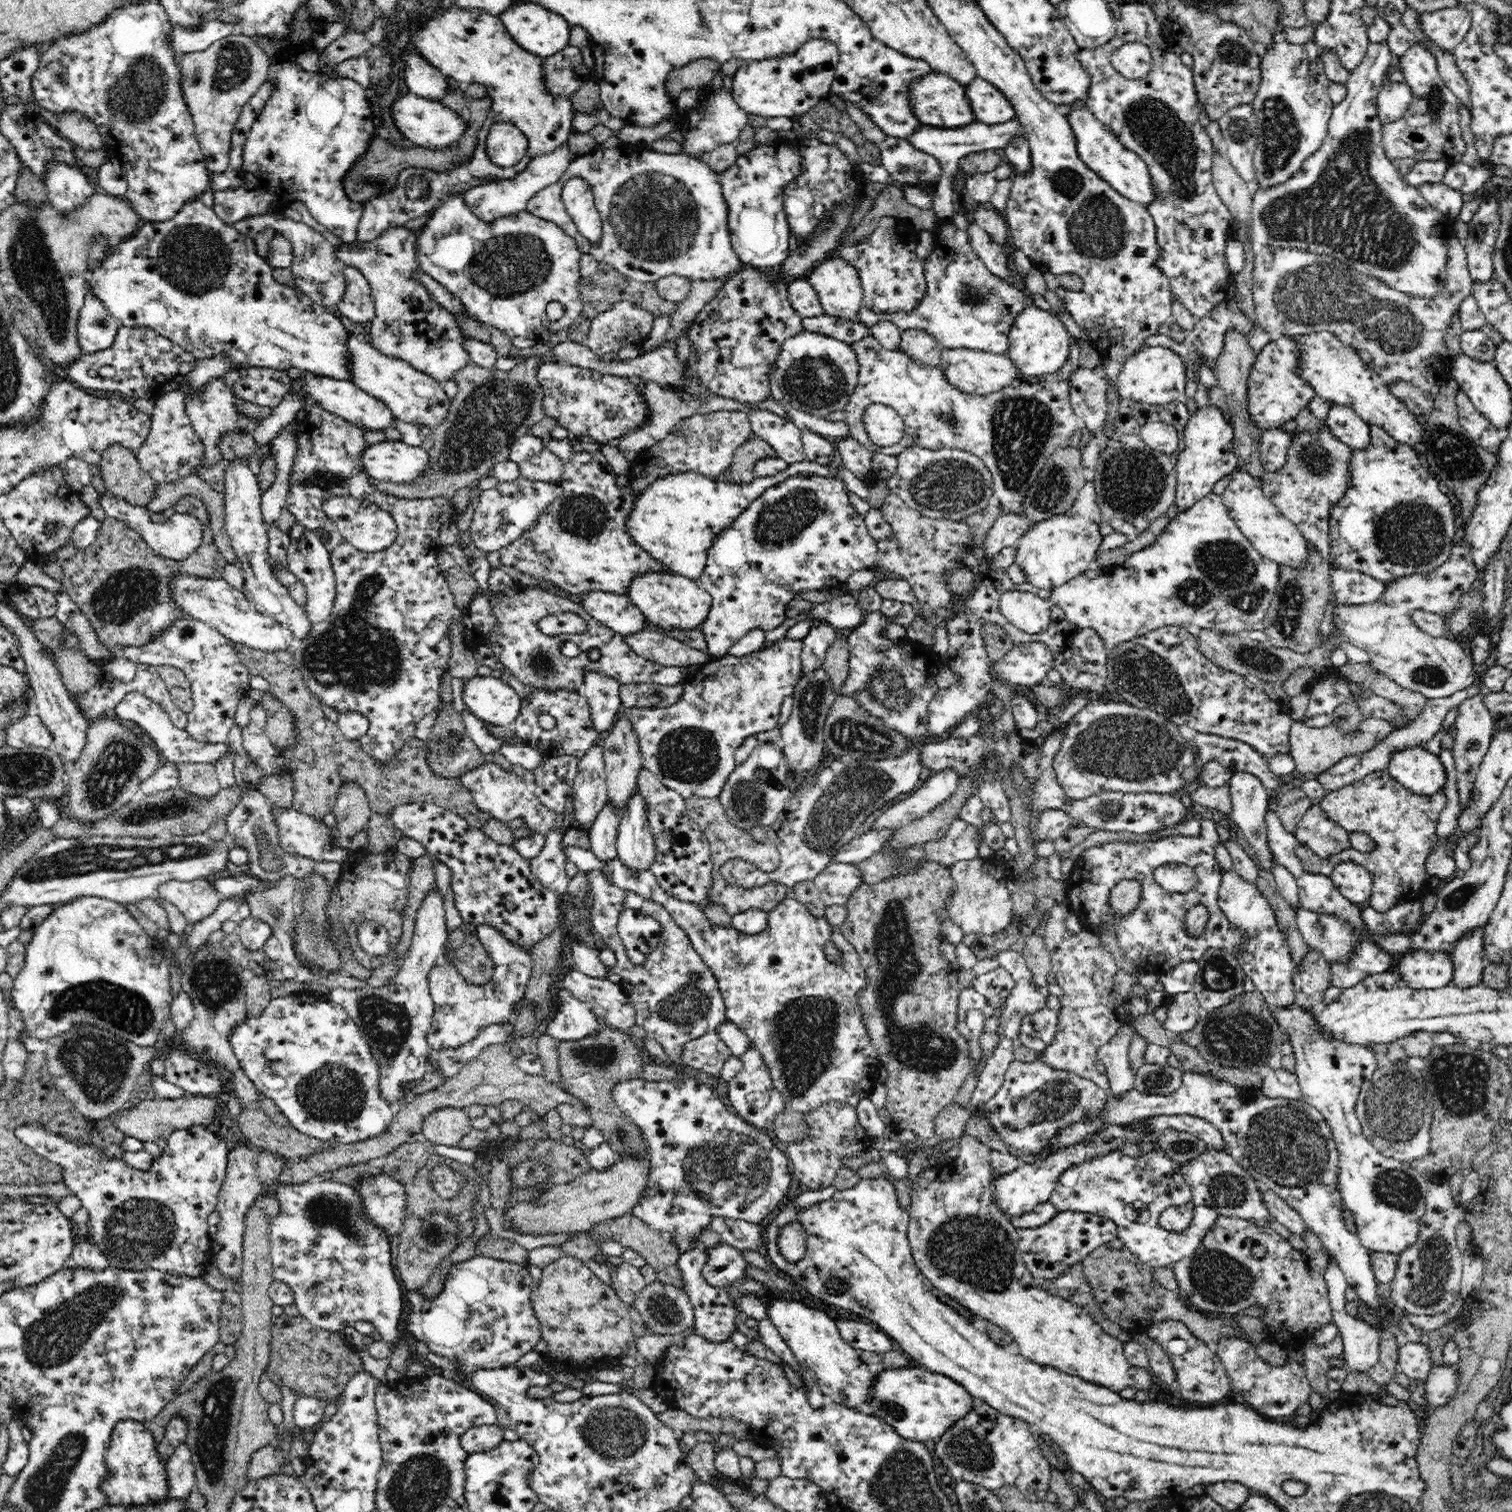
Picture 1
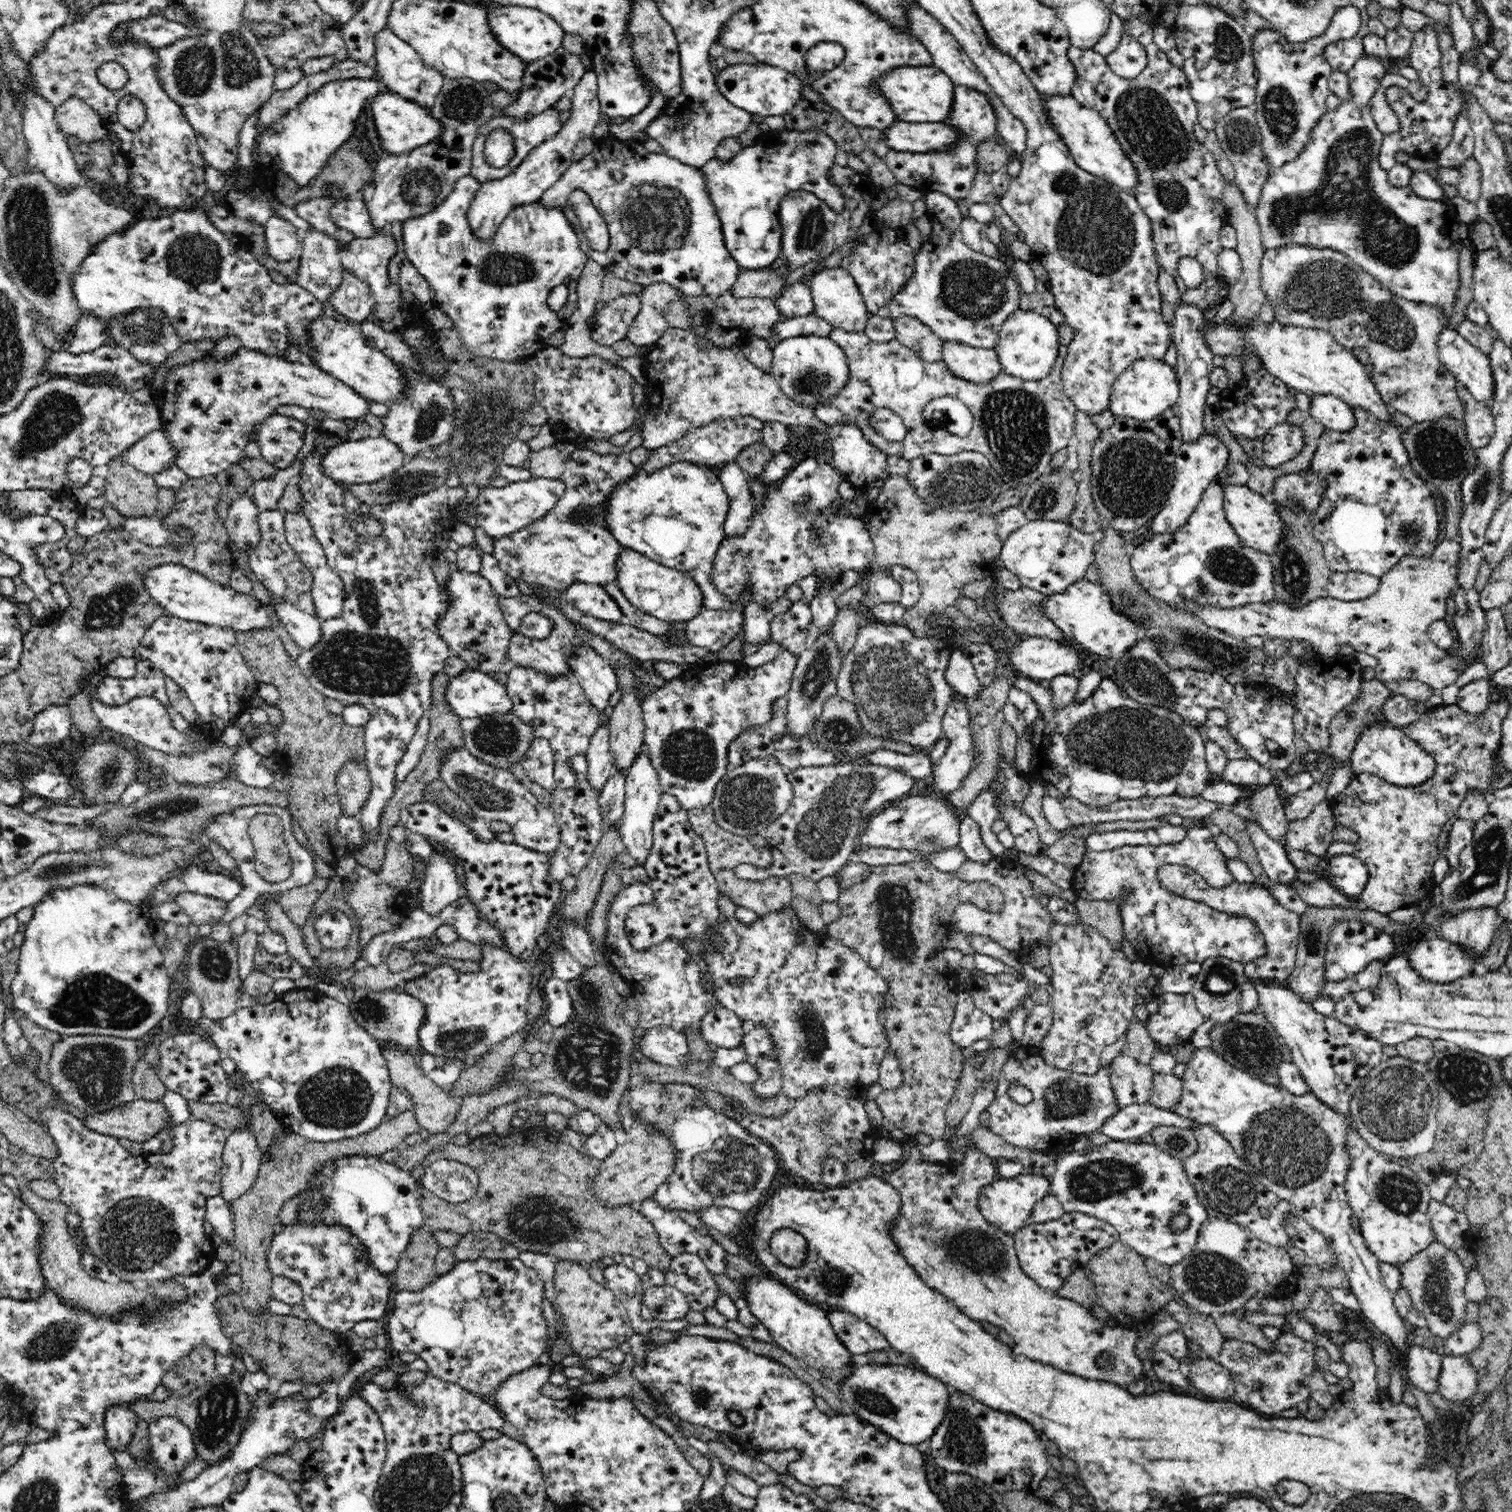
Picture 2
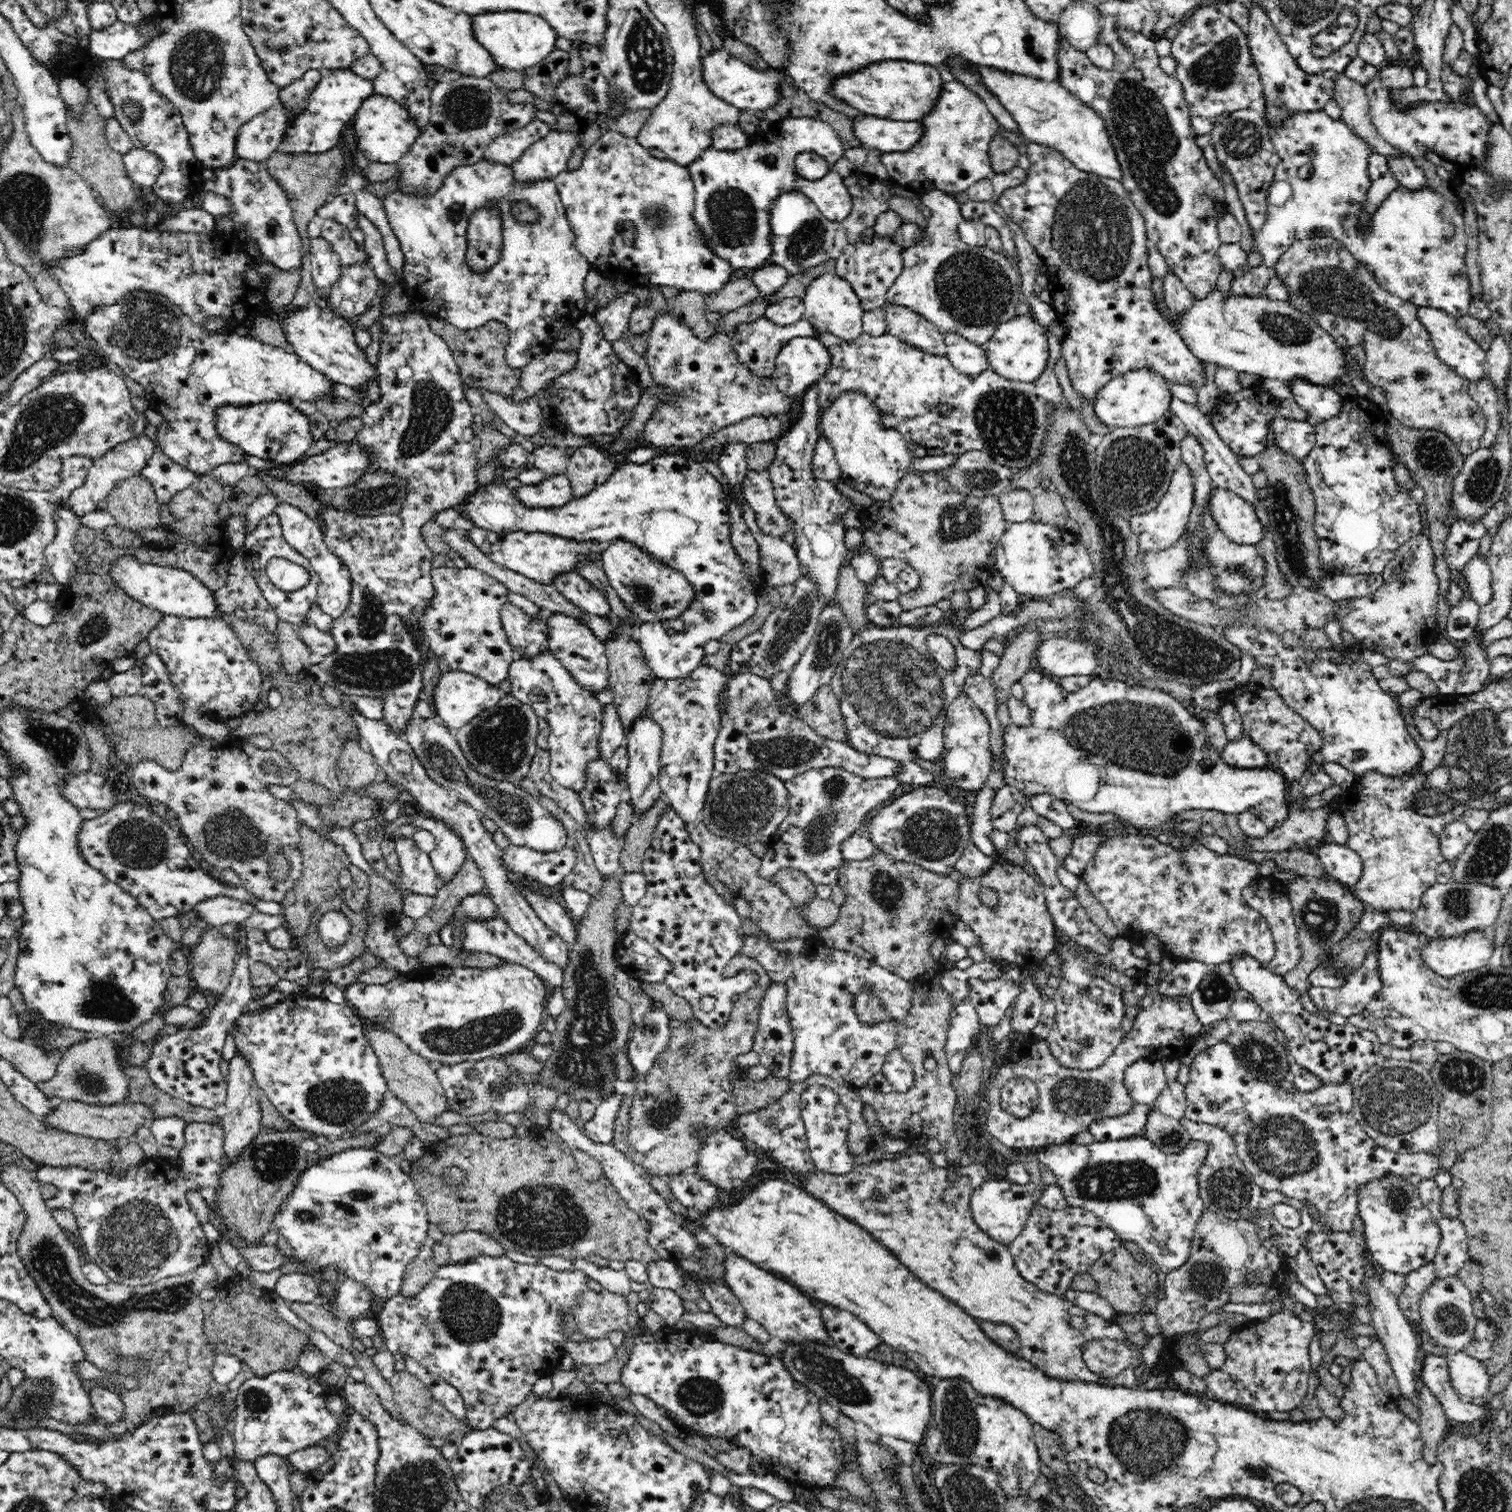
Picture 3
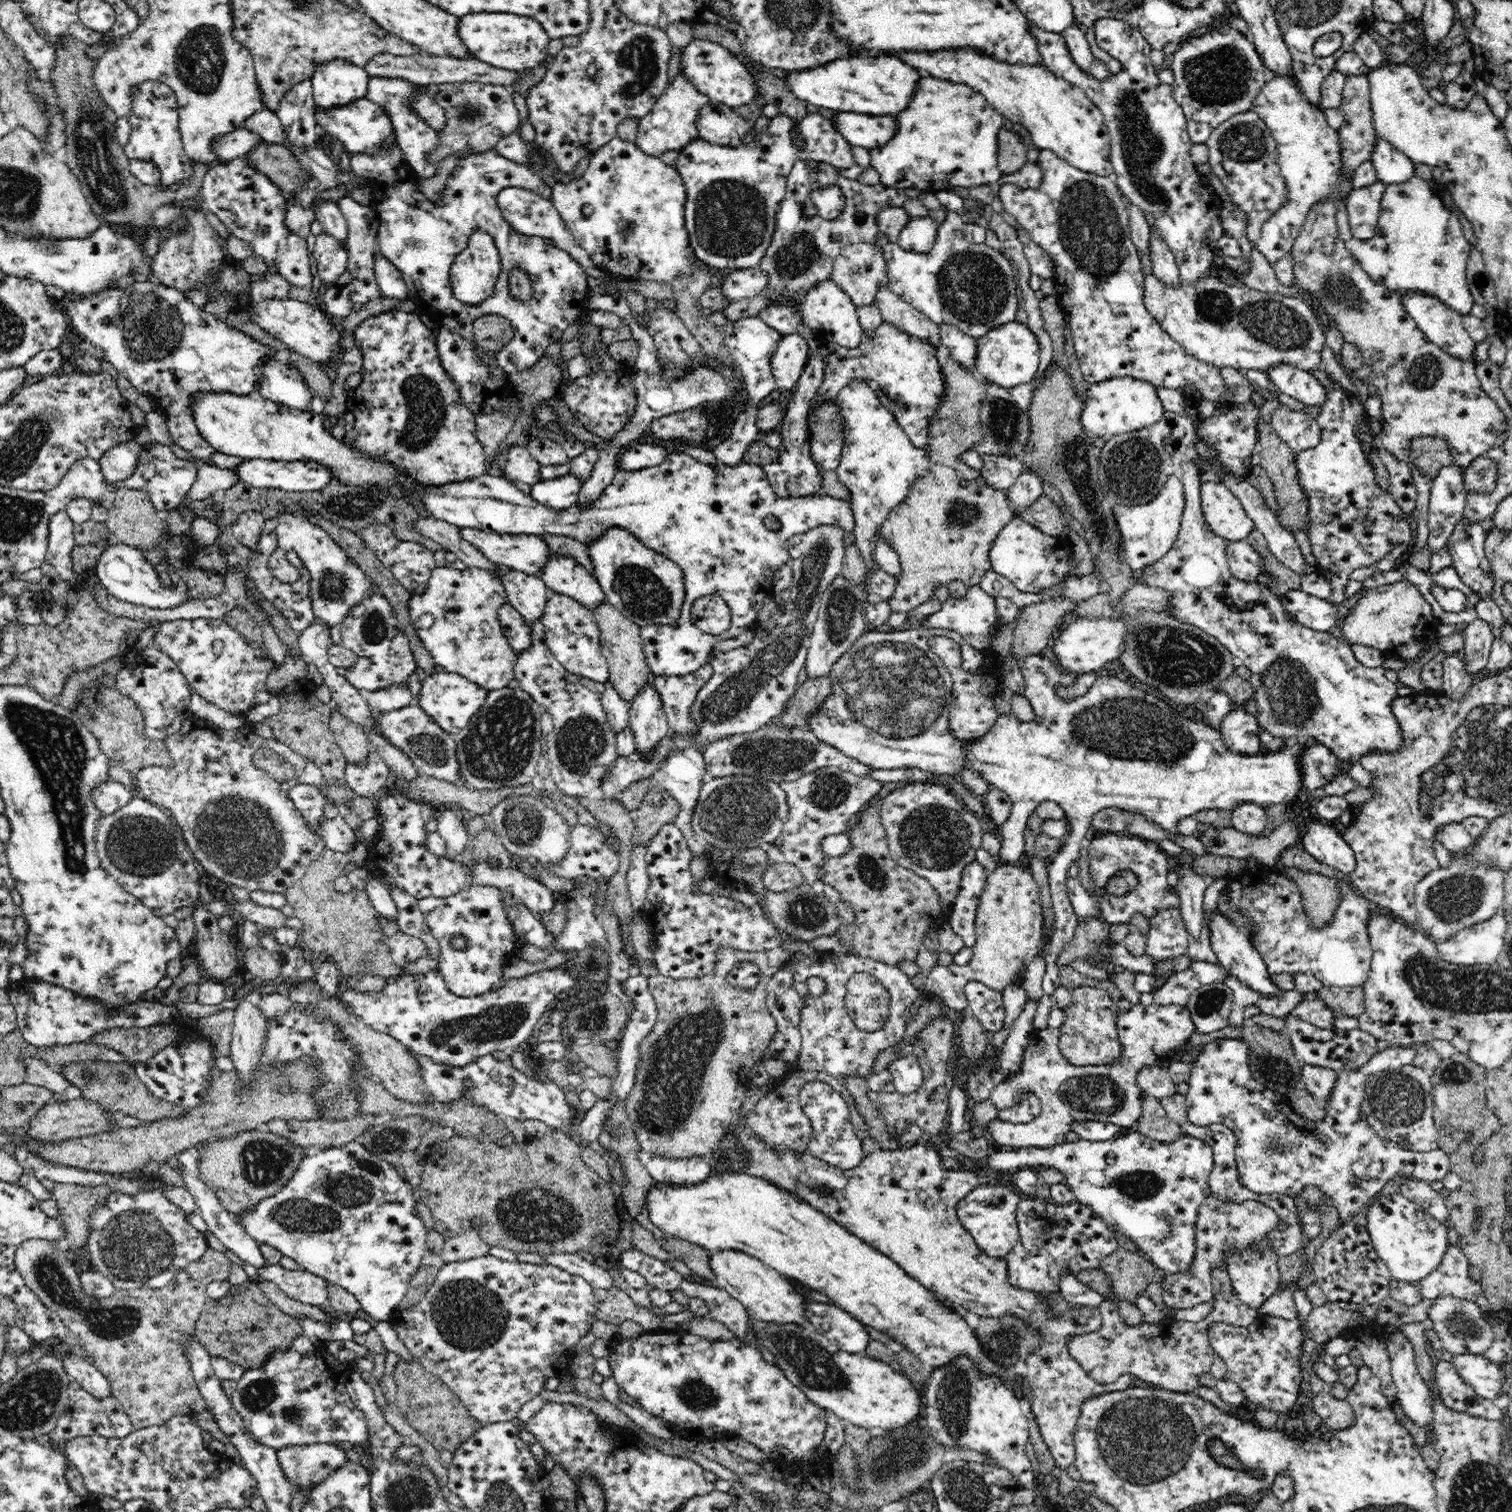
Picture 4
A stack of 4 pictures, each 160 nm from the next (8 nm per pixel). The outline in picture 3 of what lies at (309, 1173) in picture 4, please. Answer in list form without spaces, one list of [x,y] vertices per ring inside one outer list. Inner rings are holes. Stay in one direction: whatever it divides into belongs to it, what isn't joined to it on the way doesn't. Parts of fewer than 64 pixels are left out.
[[[354,1148],[330,1155],[300,1173],[286,1202],[279,1208],[275,1226],[288,1244],[309,1265],[336,1265],[350,1277],[370,1287],[377,1300],[388,1300],[399,1294],[409,1261],[429,1242],[429,1219],[420,1193],[409,1174],[400,1170],[399,1161],[373,1149]]]

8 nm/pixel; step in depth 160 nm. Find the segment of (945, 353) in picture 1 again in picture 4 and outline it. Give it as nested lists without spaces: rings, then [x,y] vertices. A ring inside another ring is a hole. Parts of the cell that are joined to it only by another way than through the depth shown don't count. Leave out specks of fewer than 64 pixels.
[[[944,323],[939,325],[943,345],[950,351],[951,357],[965,370],[975,368],[977,339],[962,332],[958,327]]]

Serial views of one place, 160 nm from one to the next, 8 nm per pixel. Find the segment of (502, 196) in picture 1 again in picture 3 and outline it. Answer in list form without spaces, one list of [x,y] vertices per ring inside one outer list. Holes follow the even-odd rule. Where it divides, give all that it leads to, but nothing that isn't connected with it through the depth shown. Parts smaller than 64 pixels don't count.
[[[552,130],[545,138],[538,140],[532,147],[529,147],[522,157],[516,159],[511,165],[513,178],[517,184],[530,187],[540,180],[554,181],[557,175],[565,172],[568,168],[568,161],[574,148],[580,146],[580,134],[575,130]],[[496,207],[474,210],[468,218],[466,262],[472,273],[490,270],[504,254],[501,216]]]

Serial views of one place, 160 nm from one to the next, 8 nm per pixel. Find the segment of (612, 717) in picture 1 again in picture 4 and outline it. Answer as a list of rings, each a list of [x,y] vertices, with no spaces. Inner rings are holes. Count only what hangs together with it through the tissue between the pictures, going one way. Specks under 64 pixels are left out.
[[[553,593],[549,595],[541,620],[546,631],[543,642],[563,668],[578,678],[588,678],[596,683],[605,684],[609,680],[609,665],[601,652],[600,630],[592,611],[568,595]]]

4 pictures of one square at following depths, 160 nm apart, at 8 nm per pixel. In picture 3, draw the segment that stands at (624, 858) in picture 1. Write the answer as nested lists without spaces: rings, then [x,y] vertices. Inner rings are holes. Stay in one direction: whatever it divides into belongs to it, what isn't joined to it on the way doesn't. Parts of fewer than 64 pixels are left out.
[[[648,714],[638,717],[634,721],[634,728],[630,735],[626,737],[625,744],[629,756],[626,781],[630,791],[630,805],[632,805],[633,818],[638,820],[646,814],[647,810],[654,806],[663,795],[659,783],[660,755],[661,755],[662,732],[659,726]]]

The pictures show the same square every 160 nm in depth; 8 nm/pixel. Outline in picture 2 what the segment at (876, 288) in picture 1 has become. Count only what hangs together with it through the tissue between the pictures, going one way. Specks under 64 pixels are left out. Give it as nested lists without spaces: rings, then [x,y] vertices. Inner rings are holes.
[[[904,227],[883,228],[881,231],[872,230],[862,243],[851,248],[850,256],[846,256],[839,265],[848,270],[859,285],[866,308],[871,314],[886,307],[894,296],[900,294],[916,272],[916,251],[906,242]]]

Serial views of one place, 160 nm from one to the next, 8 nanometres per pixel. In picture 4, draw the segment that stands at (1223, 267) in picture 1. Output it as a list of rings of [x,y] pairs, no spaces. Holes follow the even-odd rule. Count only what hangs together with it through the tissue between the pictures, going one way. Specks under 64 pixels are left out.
[[[1100,18],[1100,20],[1094,22],[1093,31],[1098,47],[1102,48],[1110,56],[1116,57],[1116,60],[1121,62],[1120,72],[1112,74],[1101,81],[1091,77],[1091,75],[1087,73],[1087,69],[1082,69],[1080,65],[1076,64],[1076,61],[1072,58],[1071,52],[1068,50],[1062,33],[1048,32],[1047,30],[1038,28],[1038,26],[1032,24],[1032,33],[1034,33],[1036,39],[1038,39],[1039,52],[1042,53],[1044,66],[1046,66],[1049,71],[1052,71],[1054,75],[1058,76],[1058,78],[1067,80],[1073,86],[1080,87],[1080,90],[1085,92],[1086,97],[1088,97],[1101,110],[1107,124],[1109,136],[1111,137],[1111,162],[1114,166],[1114,179],[1118,189],[1122,192],[1124,198],[1132,202],[1134,207],[1136,207],[1137,210],[1140,210],[1141,214],[1145,215],[1145,219],[1148,221],[1149,226],[1157,231],[1157,236],[1159,236],[1159,238],[1165,242],[1166,246],[1169,247],[1169,250],[1172,251],[1181,279],[1190,285],[1196,284],[1196,282],[1200,282],[1202,278],[1206,277],[1211,272],[1214,260],[1216,260],[1216,250],[1214,245],[1224,232],[1218,211],[1221,209],[1223,202],[1221,198],[1217,196],[1215,190],[1208,184],[1206,178],[1197,174],[1197,165],[1194,164],[1190,156],[1190,148],[1193,143],[1188,135],[1187,119],[1183,108],[1173,97],[1171,85],[1160,82],[1156,71],[1154,71],[1154,67],[1150,61],[1150,52],[1152,52],[1153,49],[1150,46],[1150,43],[1146,42],[1146,39],[1142,36],[1142,33],[1139,30],[1136,30],[1133,26],[1130,26],[1123,20],[1118,20],[1118,18]]]

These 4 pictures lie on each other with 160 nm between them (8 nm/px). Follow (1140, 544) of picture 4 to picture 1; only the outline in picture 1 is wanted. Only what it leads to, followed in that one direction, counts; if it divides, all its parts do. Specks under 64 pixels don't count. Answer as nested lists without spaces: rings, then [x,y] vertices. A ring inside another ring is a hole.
[[[1215,402],[1198,408],[1188,419],[1183,430],[1184,445],[1177,456],[1177,483],[1175,486],[1175,504],[1171,515],[1184,512],[1186,508],[1212,493],[1214,485],[1226,475],[1240,468],[1239,460],[1233,448],[1233,426],[1230,419]]]

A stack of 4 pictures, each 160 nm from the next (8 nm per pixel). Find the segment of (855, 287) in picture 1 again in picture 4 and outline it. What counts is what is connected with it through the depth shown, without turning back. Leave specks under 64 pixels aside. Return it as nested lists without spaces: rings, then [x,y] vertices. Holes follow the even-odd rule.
[[[831,278],[813,285],[802,297],[800,309],[802,318],[806,322],[805,326],[819,342],[832,341],[846,348],[856,348],[860,344],[865,330],[859,323],[857,306]]]

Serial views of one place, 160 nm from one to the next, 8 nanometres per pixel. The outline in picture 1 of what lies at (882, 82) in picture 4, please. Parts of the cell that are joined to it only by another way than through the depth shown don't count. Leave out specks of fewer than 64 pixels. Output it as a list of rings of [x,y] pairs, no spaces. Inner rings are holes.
[[[932,71],[922,79],[918,79],[910,88],[911,104],[920,122],[932,127],[955,130],[970,126],[977,121],[971,101],[966,93],[966,87],[956,82],[950,75]]]

